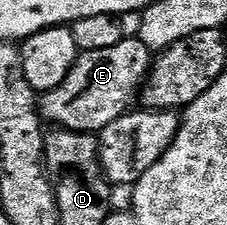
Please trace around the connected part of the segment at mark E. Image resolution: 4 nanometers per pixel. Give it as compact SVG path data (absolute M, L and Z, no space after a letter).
M139 37L123 39L114 45L114 49L98 49L86 51L76 56L76 64L66 73L66 81L58 85L58 89L43 92L38 103L38 114L45 124L55 125L65 131L87 131L99 133L110 121L114 121L119 115L125 114L133 106L132 98L137 98L142 84L148 78L148 70L152 68L154 55L148 46Z

